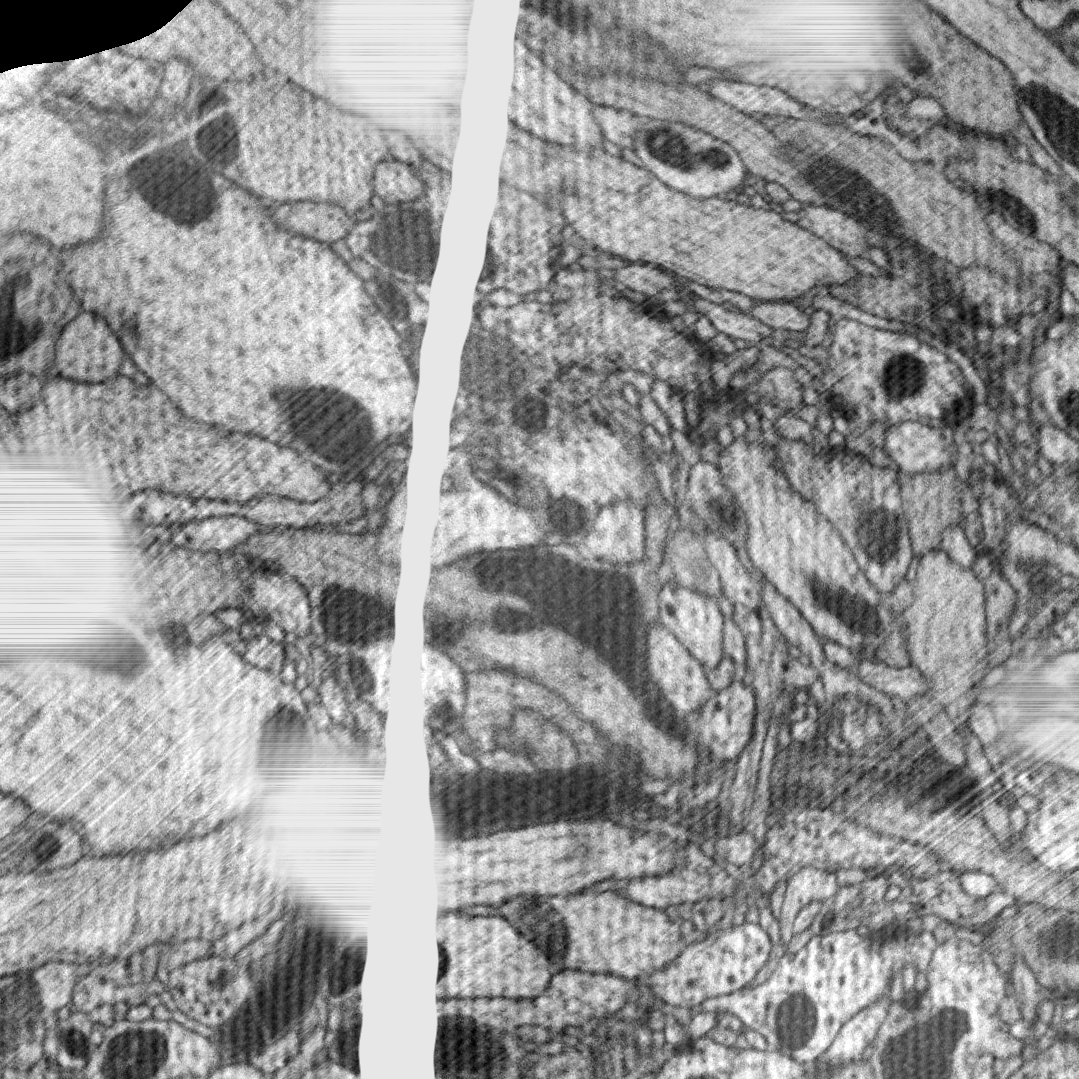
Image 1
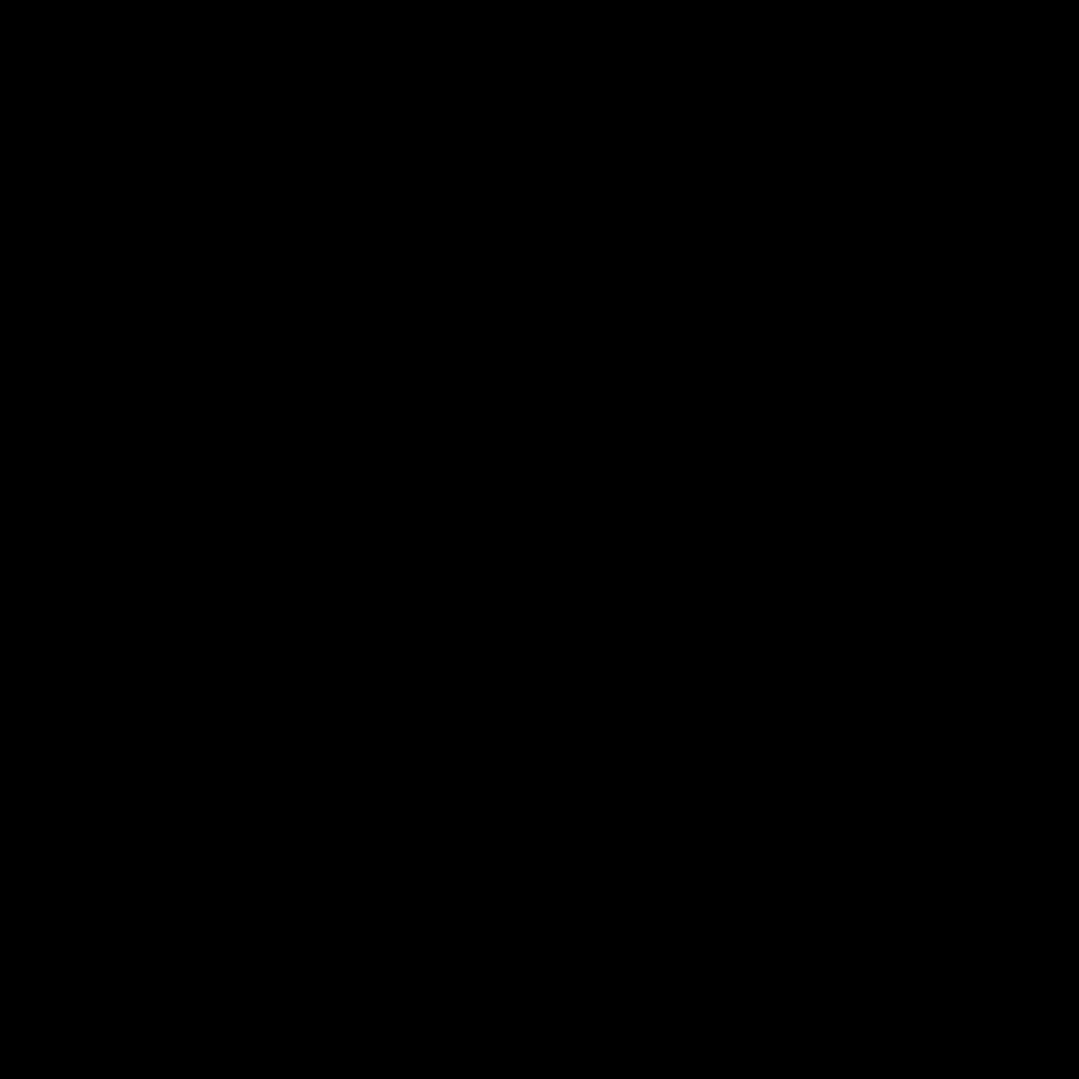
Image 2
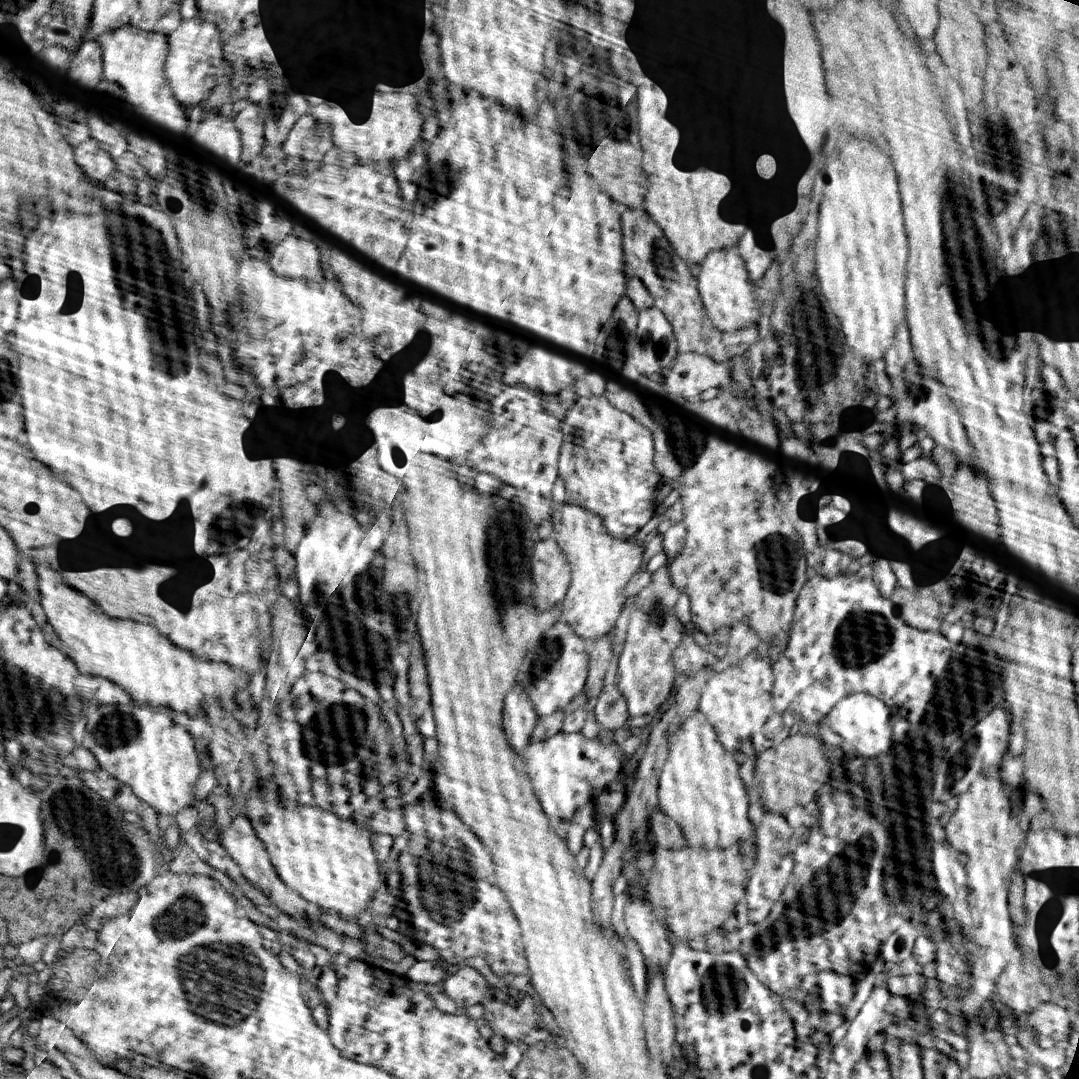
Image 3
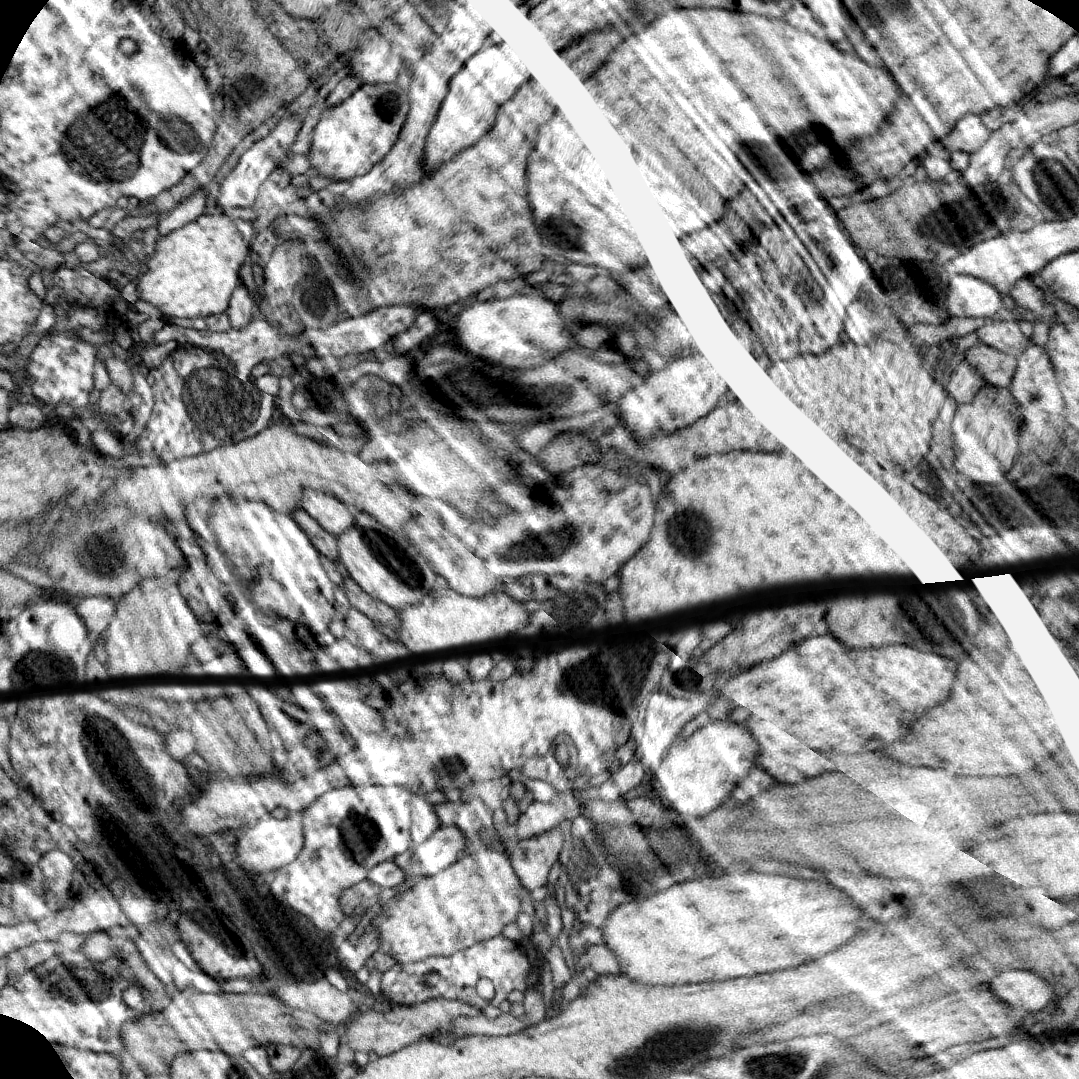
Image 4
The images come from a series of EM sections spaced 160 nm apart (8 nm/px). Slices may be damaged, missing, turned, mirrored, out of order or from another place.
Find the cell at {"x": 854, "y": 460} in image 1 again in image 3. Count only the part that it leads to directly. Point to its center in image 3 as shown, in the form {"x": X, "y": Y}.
{"x": 736, "y": 702}

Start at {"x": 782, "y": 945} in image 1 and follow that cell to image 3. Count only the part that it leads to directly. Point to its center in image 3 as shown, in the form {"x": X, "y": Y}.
{"x": 466, "y": 987}

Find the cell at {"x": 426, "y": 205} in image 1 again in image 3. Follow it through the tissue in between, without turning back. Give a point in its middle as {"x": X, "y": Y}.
{"x": 673, "y": 291}

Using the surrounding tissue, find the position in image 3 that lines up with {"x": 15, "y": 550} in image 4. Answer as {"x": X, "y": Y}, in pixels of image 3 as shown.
{"x": 625, "y": 1060}

